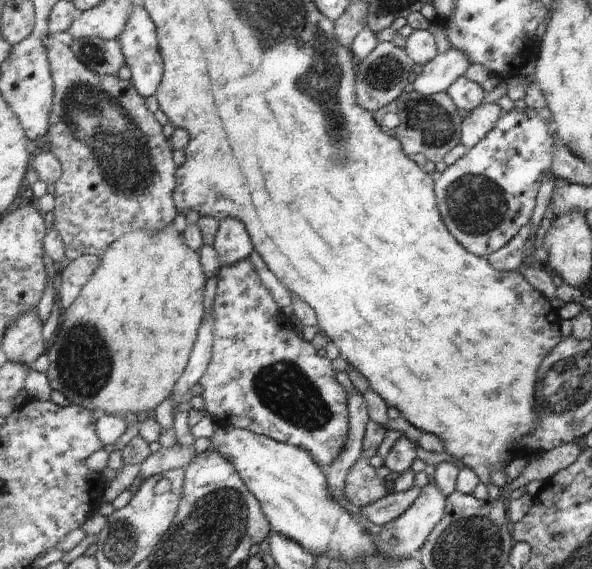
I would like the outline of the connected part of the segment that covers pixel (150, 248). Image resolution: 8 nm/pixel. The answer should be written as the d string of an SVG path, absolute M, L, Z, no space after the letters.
M173 227L158 231L157 233L148 231L135 231L125 235L119 241L112 243L112 246L106 251L102 258L102 264L92 277L92 280L86 285L82 294L76 299L76 302L65 312L65 321L60 328L60 336L54 344L54 348L49 351L50 367L47 371L54 390L59 390L74 404L88 408L96 408L101 414L125 415L133 413L140 419L144 418L152 410L156 410L164 400L170 397L187 372L191 363L191 357L195 351L195 345L199 338L199 331L202 327L206 306L204 306L204 294L206 294L206 284L208 276L202 264L200 254L192 249L185 241L184 234L181 235Z

